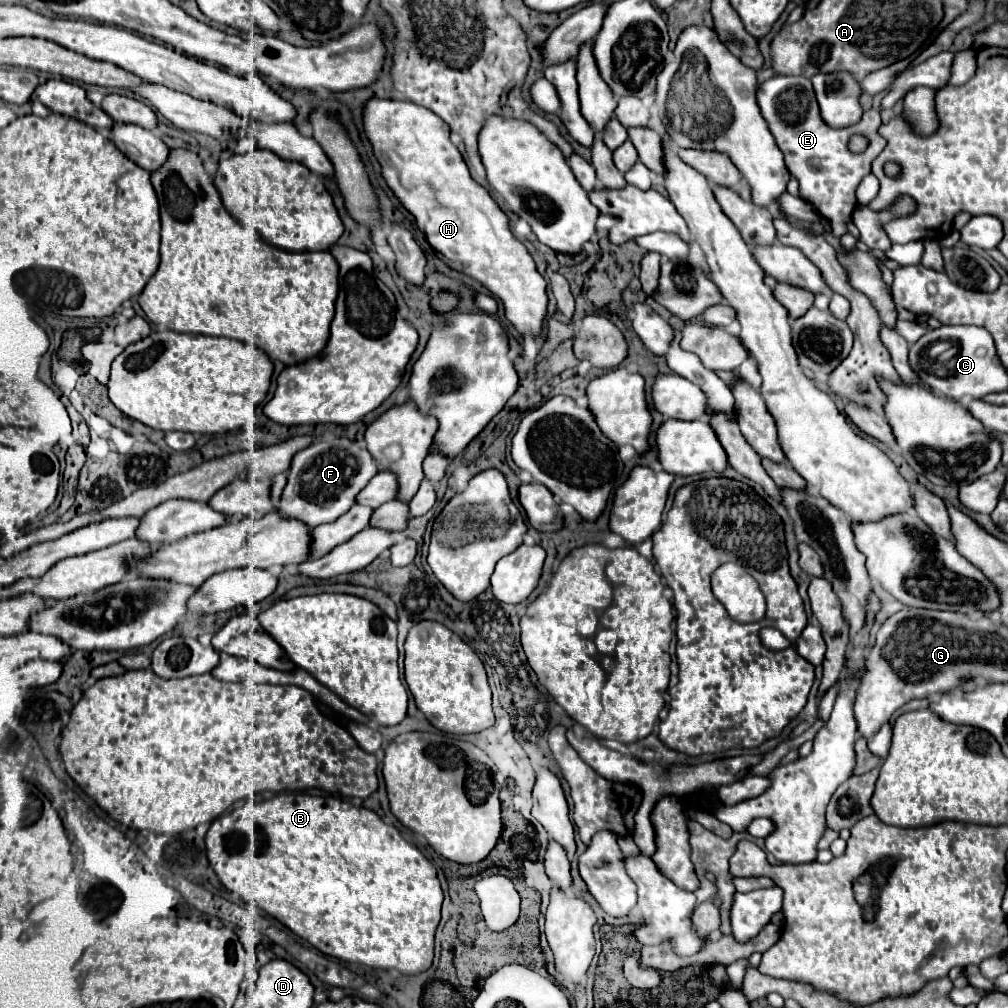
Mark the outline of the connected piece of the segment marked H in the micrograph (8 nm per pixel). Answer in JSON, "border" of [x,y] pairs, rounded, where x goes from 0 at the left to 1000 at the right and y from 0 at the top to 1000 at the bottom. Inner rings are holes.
{"border":[[[368,97],[362,103],[362,131],[366,141],[370,143],[374,159],[378,161],[382,181],[400,200],[400,204],[414,216],[414,224],[422,230],[424,240],[432,246],[432,250],[438,252],[443,264],[463,270],[463,274],[475,278],[493,296],[497,296],[503,310],[503,317],[509,319],[509,323],[517,331],[533,333],[543,312],[543,282],[539,274],[533,270],[531,260],[523,250],[521,242],[509,234],[505,226],[505,216],[489,200],[485,190],[467,177],[465,167],[459,161],[459,155],[445,137],[445,125],[434,113],[410,101]]]}

